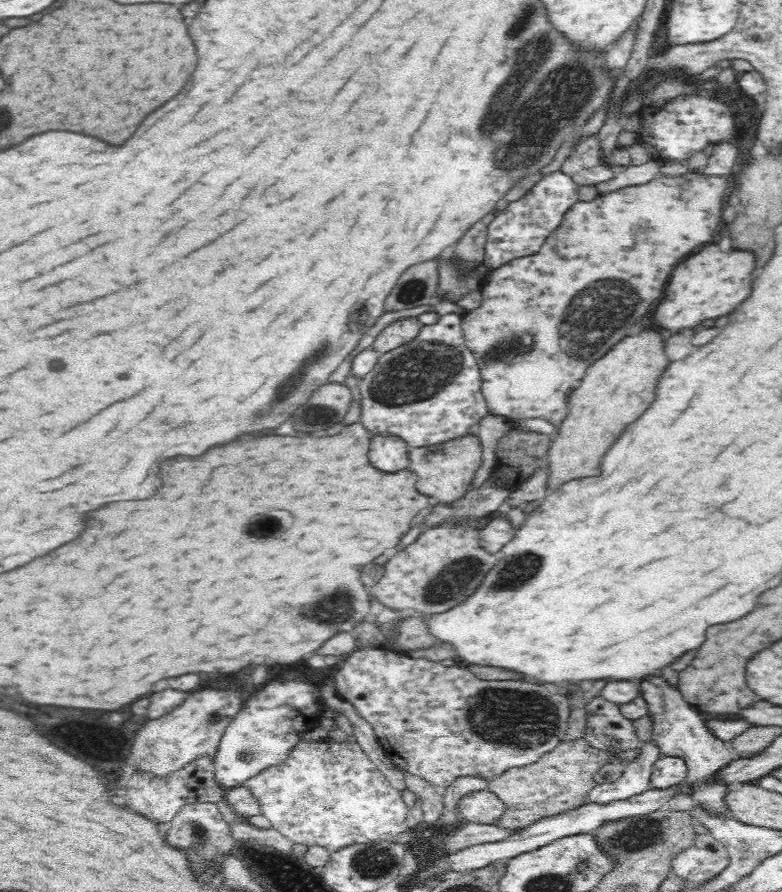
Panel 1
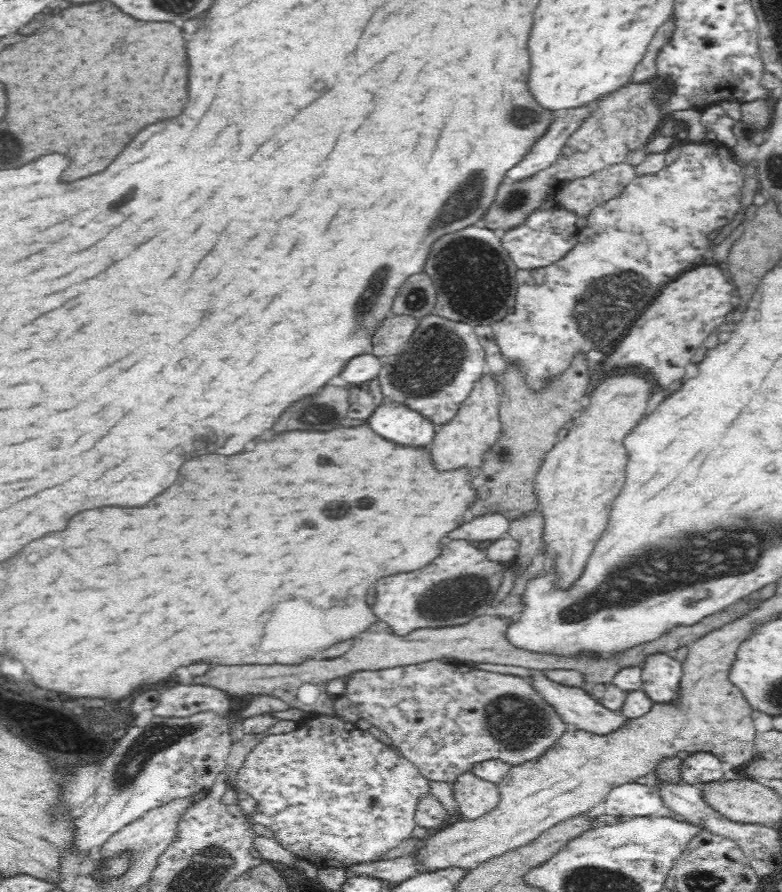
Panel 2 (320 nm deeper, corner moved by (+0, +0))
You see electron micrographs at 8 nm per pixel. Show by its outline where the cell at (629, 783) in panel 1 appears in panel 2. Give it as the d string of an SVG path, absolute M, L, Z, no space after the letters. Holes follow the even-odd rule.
M627 782L607 792L600 810L610 816L622 815L648 816L657 815L663 802L657 789L650 783Z

